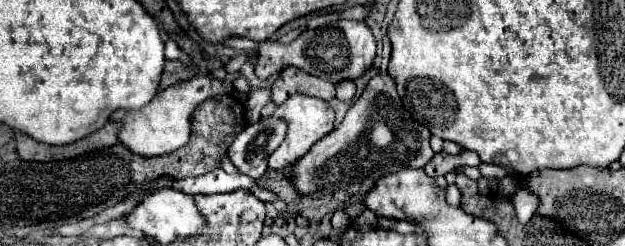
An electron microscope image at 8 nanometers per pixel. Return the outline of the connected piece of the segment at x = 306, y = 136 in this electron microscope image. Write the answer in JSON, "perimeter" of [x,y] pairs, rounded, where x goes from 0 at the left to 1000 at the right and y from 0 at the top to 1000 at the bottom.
{"perimeter":[[[490,386],[464,394],[454,427],[448,427],[442,443],[442,467],[454,467],[454,484],[461,492],[461,549],[458,549],[454,581],[429,646],[432,687],[464,679],[483,630],[490,630],[506,573],[512,573],[518,549],[525,549],[534,524],[534,451],[531,451],[531,435],[515,402],[502,402],[502,394],[490,394]]]}

